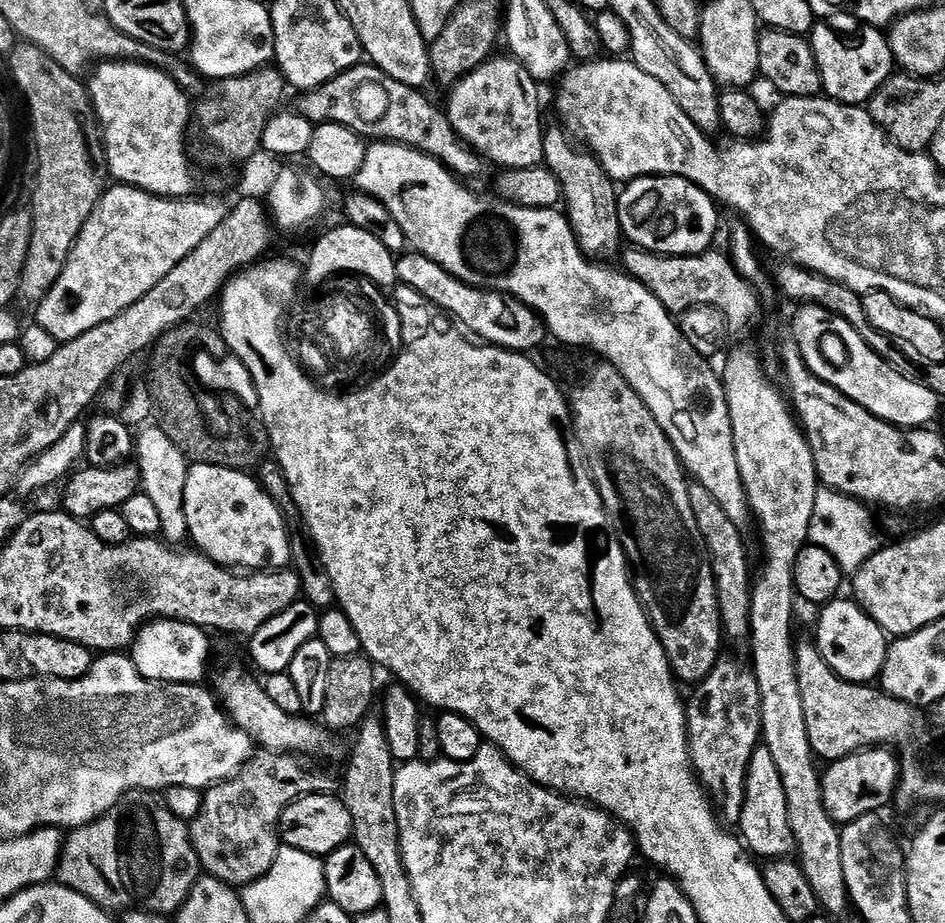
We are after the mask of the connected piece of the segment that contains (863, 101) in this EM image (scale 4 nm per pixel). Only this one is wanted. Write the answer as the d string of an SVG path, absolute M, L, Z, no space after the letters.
M820 22L810 33L810 43L818 66L823 95L829 100L837 100L839 104L867 105L894 76L891 46L887 35L879 28L870 28L855 38L849 38L829 24Z

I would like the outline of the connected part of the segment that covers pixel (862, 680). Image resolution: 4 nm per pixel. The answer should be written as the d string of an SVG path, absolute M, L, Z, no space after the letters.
M833 599L823 605L820 621L816 624L816 648L819 657L845 684L863 686L877 679L888 657L890 647L886 634L851 599Z

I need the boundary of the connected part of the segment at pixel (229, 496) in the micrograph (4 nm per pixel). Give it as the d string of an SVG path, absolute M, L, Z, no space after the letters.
M220 465L191 467L183 494L189 539L221 567L244 570L282 570L292 554L286 522L275 502L242 470Z

